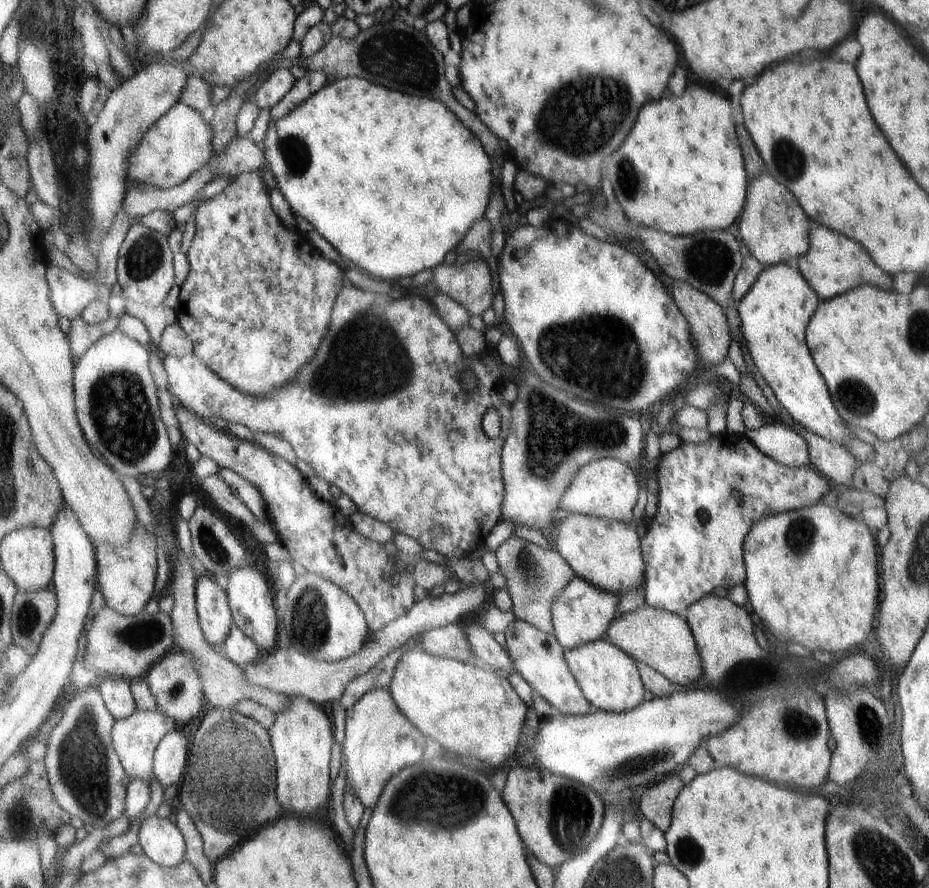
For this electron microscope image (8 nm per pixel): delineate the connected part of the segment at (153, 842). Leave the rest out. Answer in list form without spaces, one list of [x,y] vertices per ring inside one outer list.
[[[152,815],[142,822],[141,846],[145,853],[164,867],[180,866],[188,856],[188,842],[174,818]]]

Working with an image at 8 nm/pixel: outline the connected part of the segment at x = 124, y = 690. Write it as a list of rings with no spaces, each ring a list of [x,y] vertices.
[[[122,678],[106,679],[100,686],[110,712],[117,720],[132,718],[138,712],[139,704],[135,699],[135,692],[131,680]]]

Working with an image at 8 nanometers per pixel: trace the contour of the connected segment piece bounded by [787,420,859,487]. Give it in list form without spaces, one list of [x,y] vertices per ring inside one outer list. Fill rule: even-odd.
[[[793,420],[791,426],[796,434],[799,434],[802,439],[806,440],[808,450],[810,452],[810,462],[821,475],[826,479],[833,480],[840,486],[852,485],[854,478],[854,470],[859,466],[858,460],[852,456],[852,452],[836,442],[824,440],[821,436],[810,432]]]

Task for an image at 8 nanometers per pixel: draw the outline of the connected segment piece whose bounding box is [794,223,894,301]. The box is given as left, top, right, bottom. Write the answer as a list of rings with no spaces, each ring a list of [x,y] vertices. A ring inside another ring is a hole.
[[[812,223],[808,240],[810,244],[808,252],[804,256],[800,256],[798,260],[795,260],[794,265],[820,300],[830,300],[853,288],[864,285],[874,285],[874,288],[880,288],[880,290],[885,291],[894,288],[890,276],[886,272],[882,272],[870,260],[870,256],[864,252],[864,248],[860,244],[856,244],[854,240],[849,239],[847,236],[842,236],[839,232],[834,232],[825,226]]]

